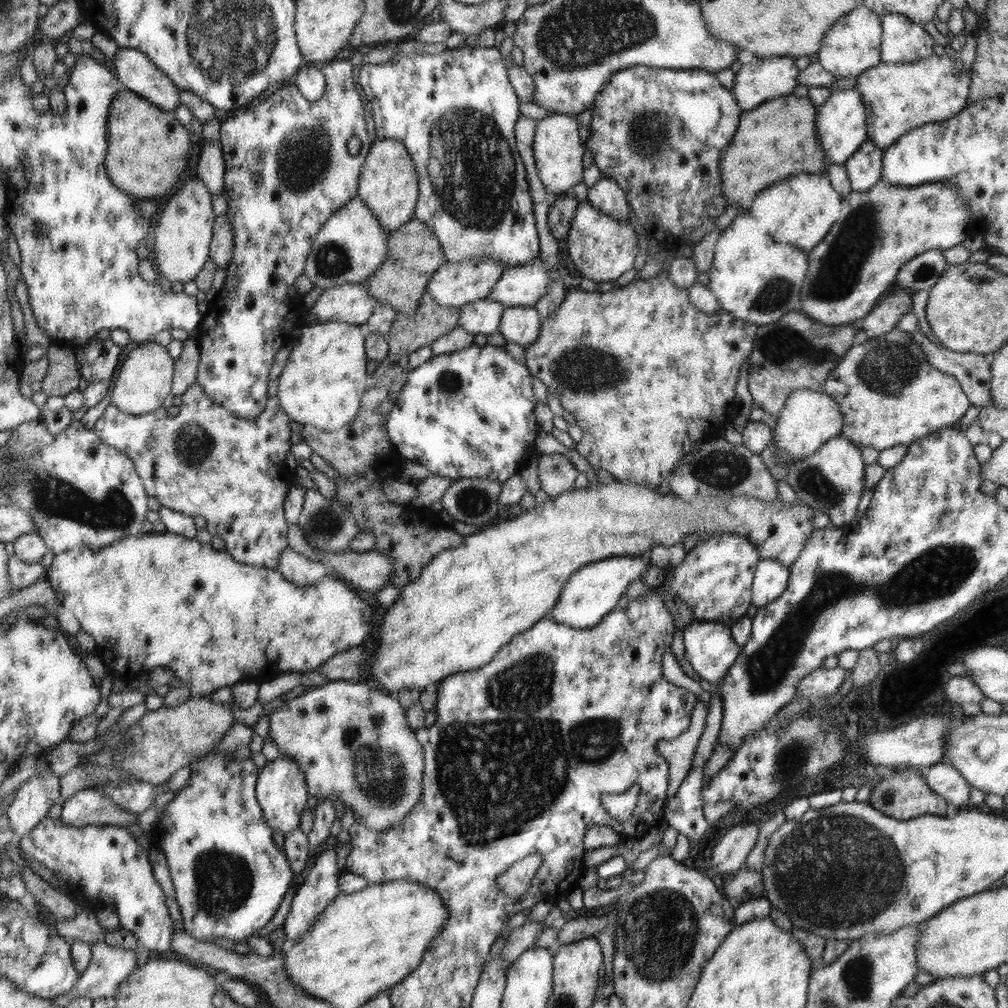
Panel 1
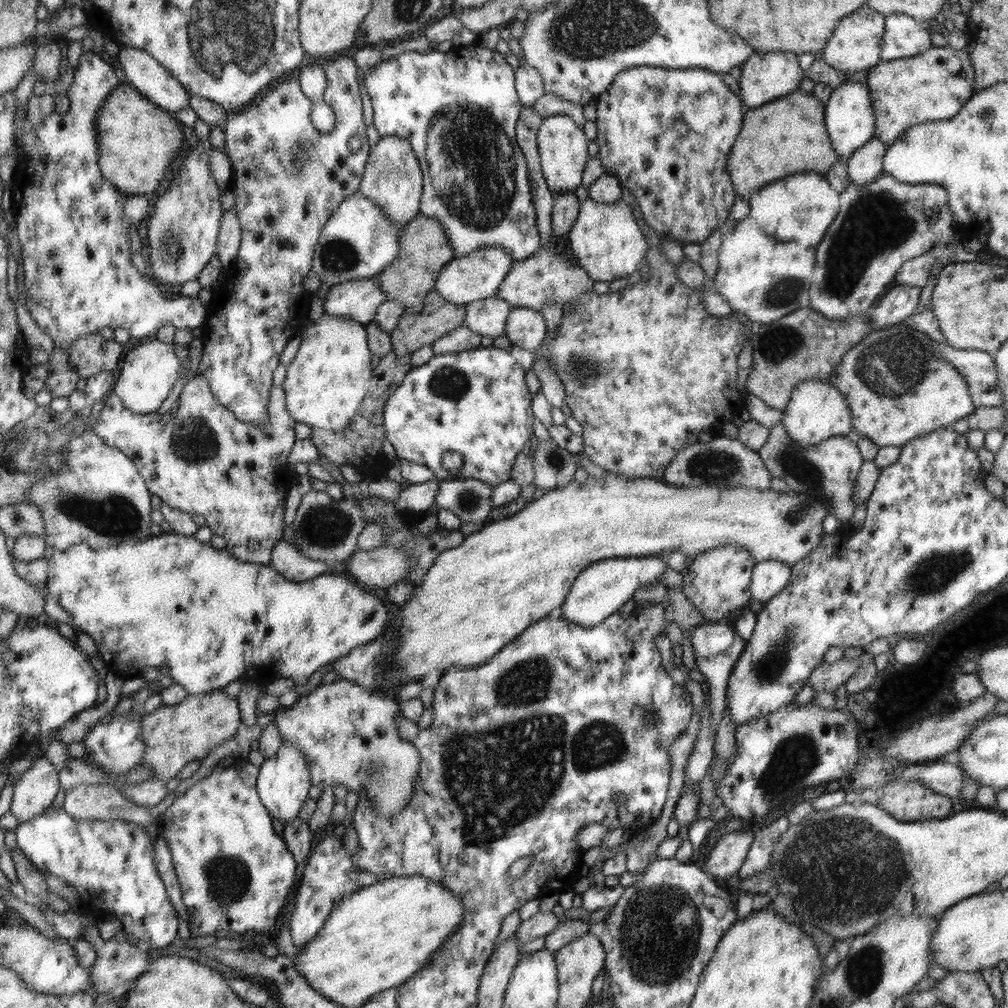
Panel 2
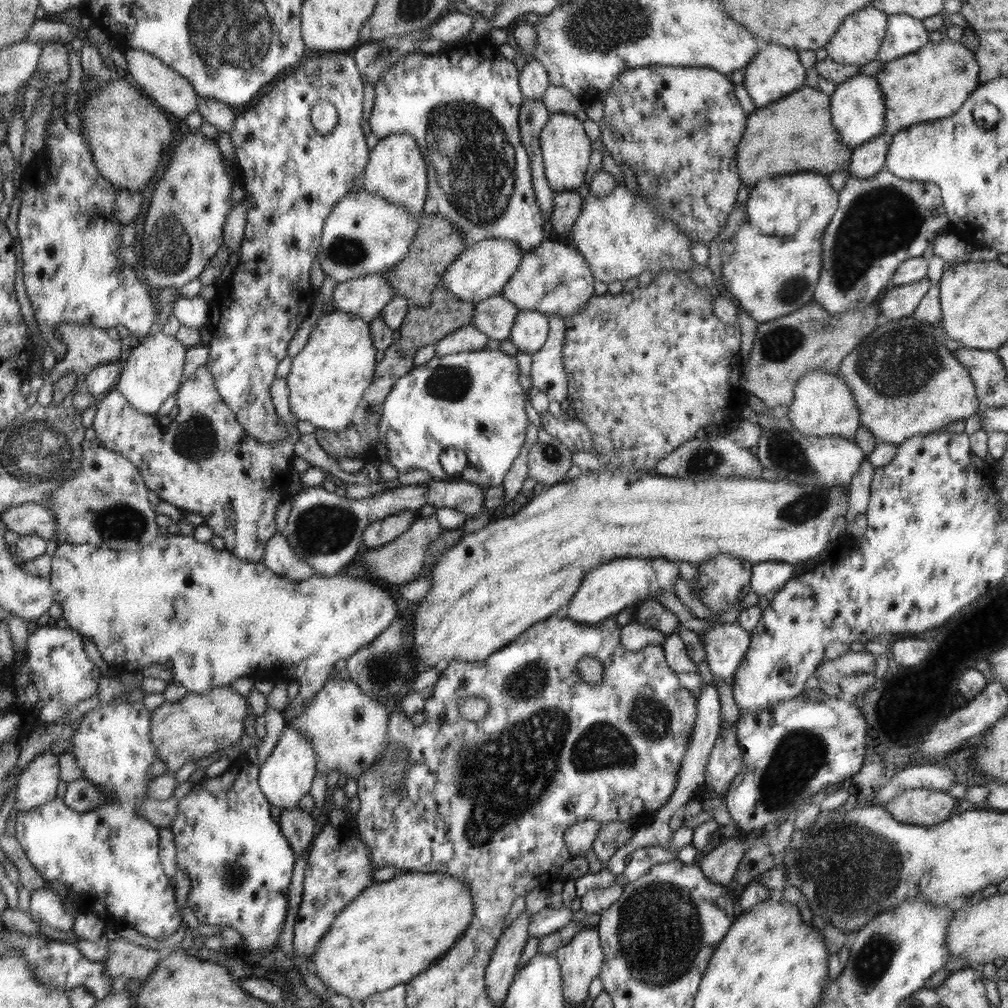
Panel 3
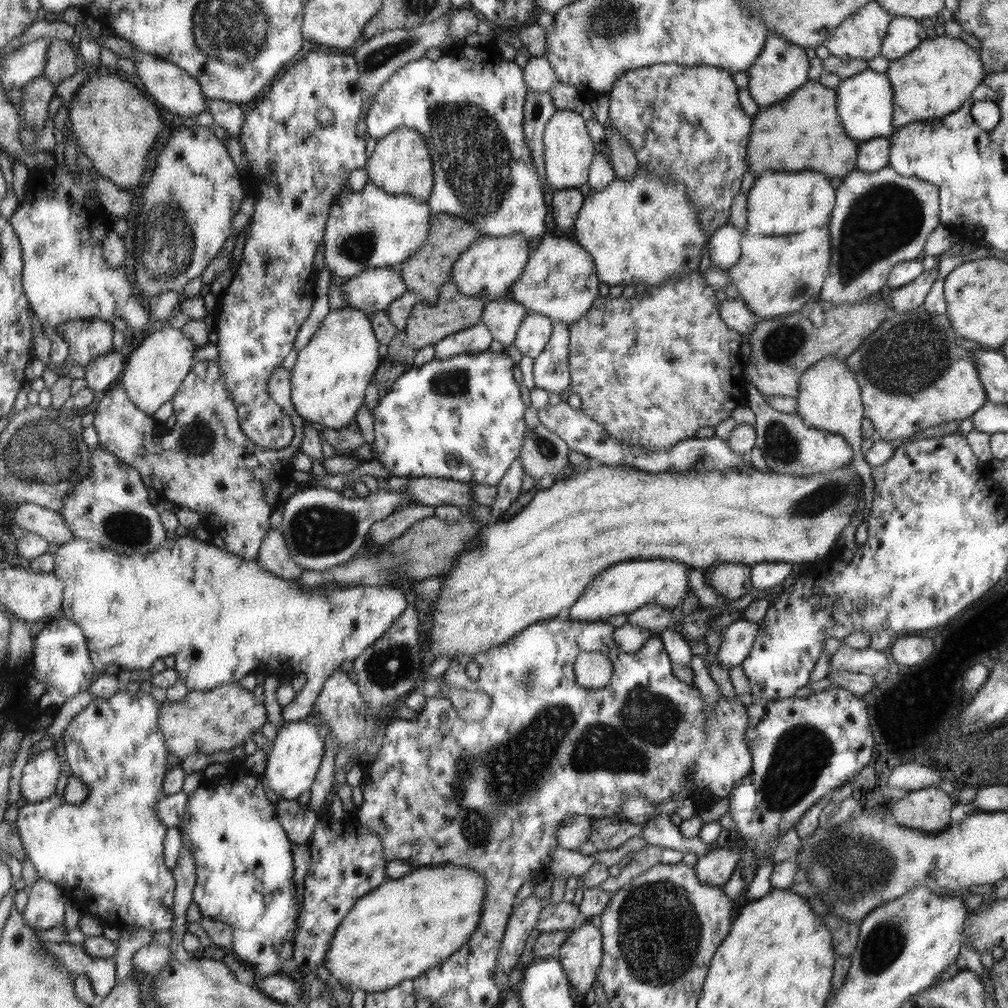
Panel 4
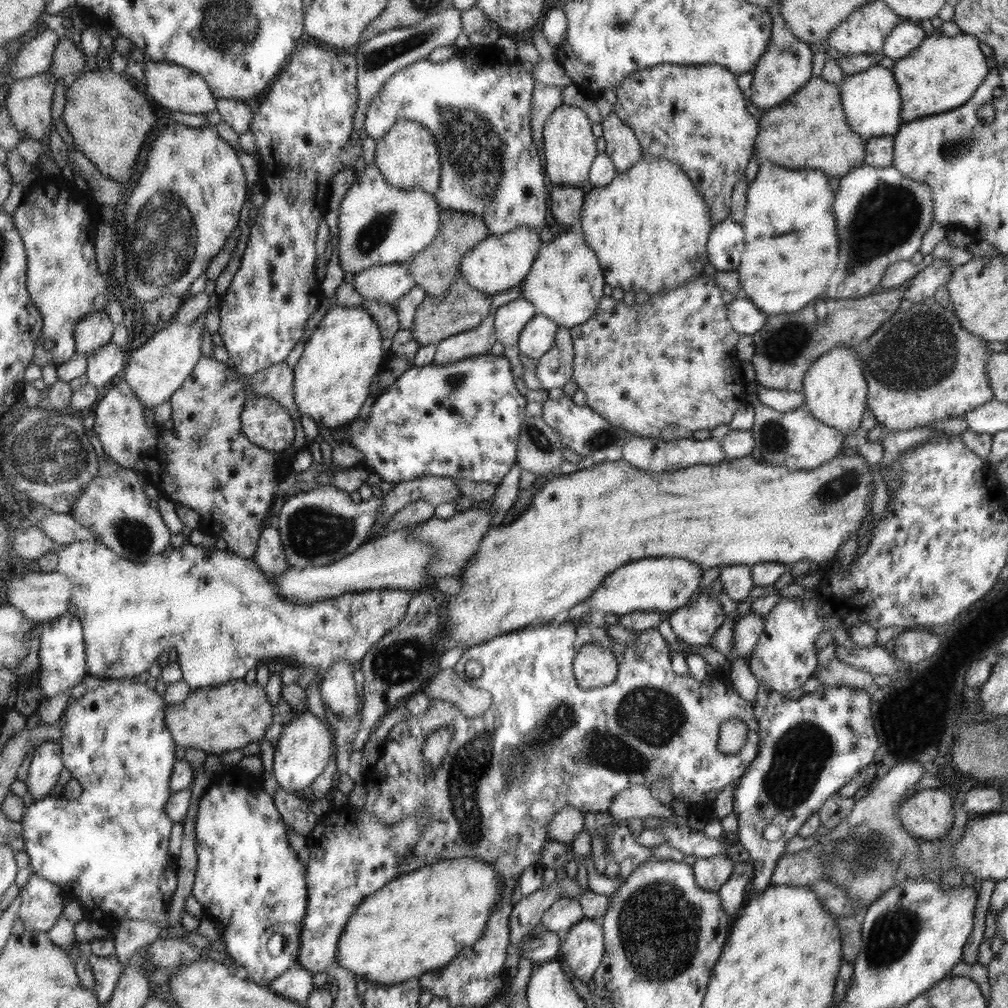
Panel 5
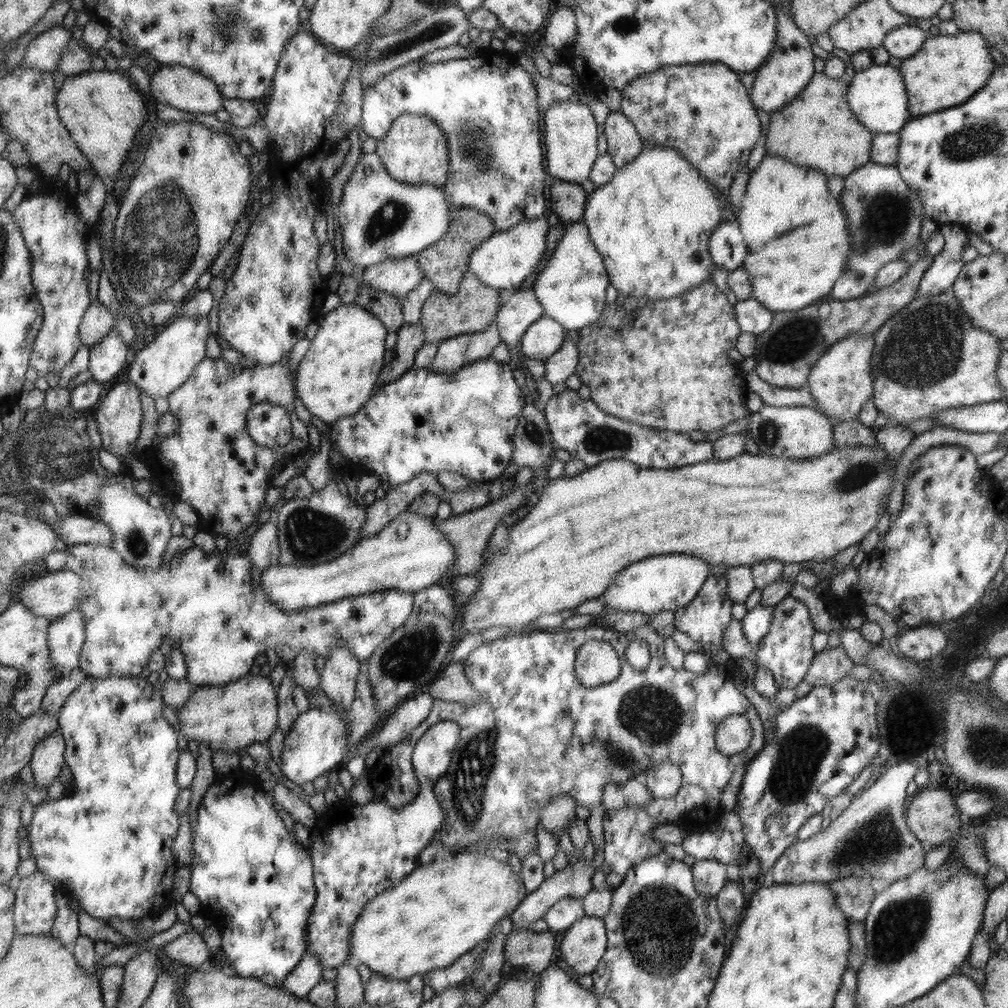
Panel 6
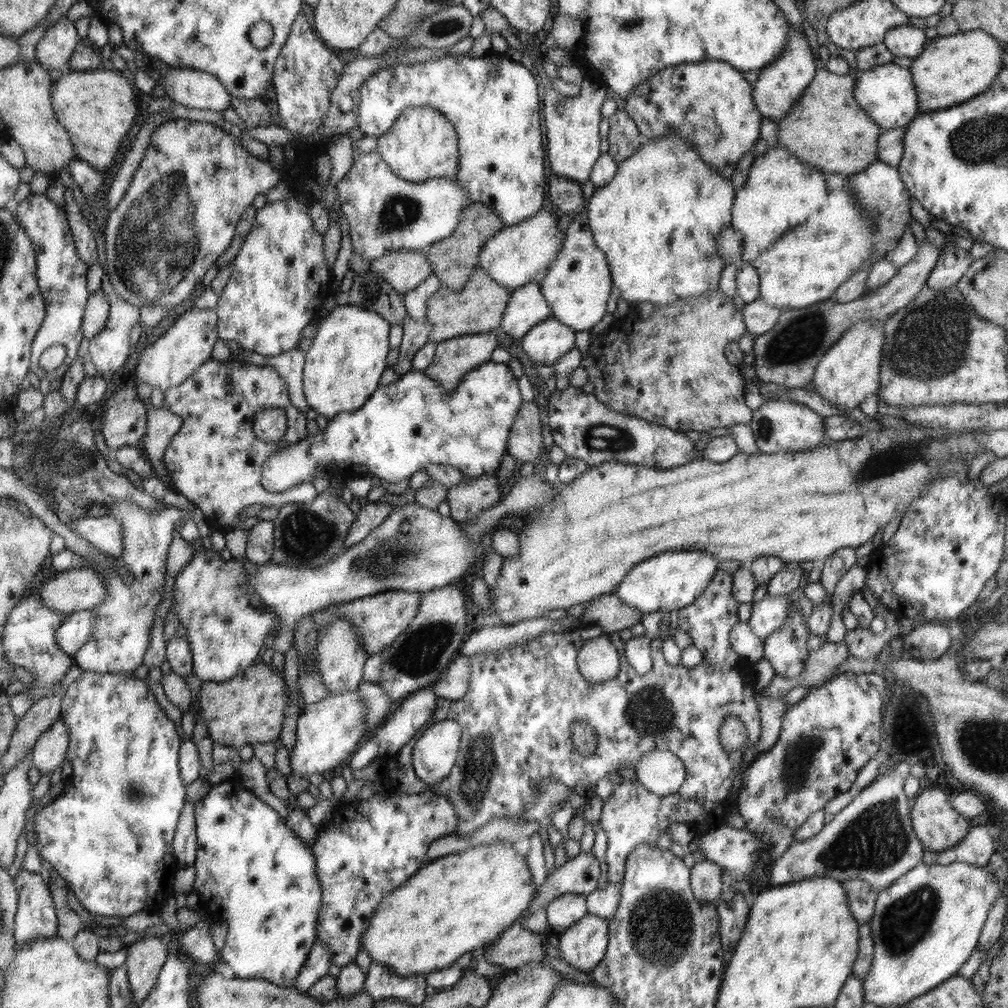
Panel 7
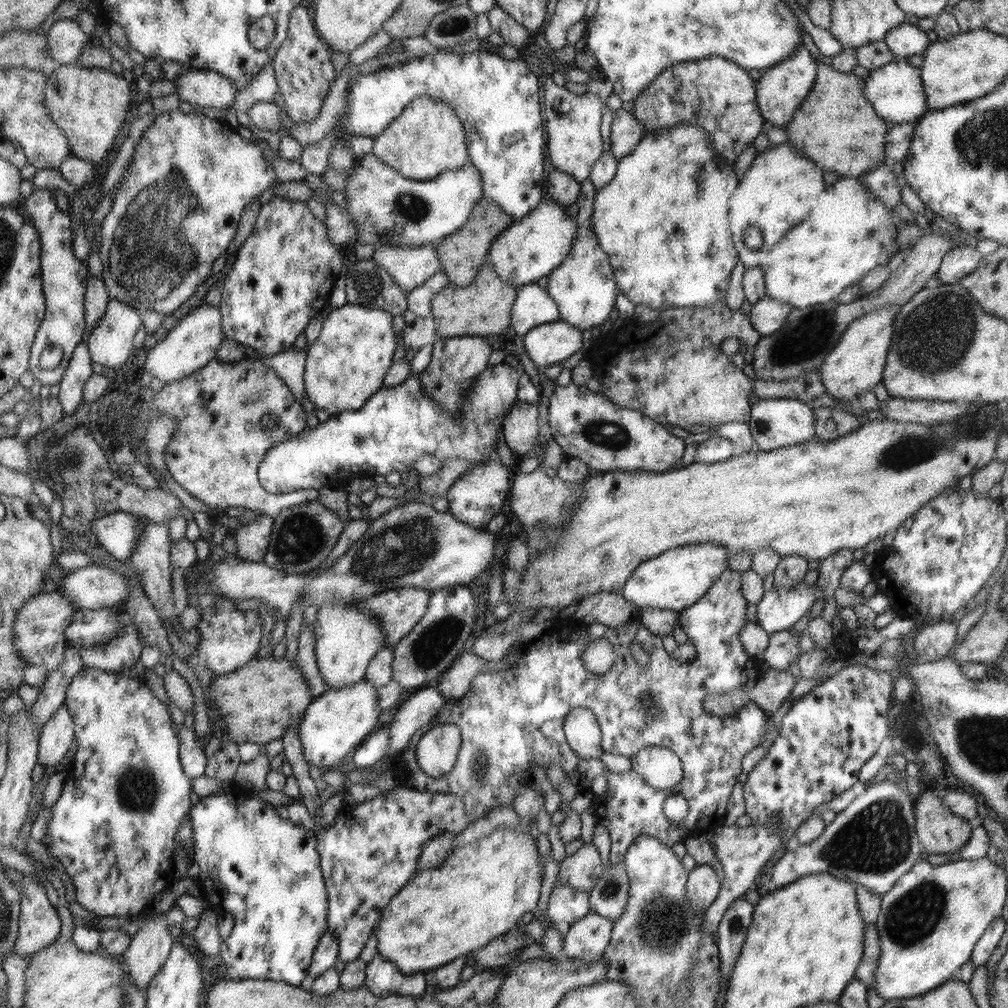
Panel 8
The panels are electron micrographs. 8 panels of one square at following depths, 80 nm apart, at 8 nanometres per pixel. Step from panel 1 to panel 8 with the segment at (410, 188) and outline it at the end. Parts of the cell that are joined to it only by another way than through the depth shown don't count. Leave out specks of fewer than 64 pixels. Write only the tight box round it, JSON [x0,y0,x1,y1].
[371,96,469,181]

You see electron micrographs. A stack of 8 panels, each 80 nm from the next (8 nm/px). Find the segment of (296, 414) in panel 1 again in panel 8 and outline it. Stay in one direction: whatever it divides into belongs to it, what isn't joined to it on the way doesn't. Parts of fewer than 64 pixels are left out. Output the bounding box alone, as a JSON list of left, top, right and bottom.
[303,303,396,415]

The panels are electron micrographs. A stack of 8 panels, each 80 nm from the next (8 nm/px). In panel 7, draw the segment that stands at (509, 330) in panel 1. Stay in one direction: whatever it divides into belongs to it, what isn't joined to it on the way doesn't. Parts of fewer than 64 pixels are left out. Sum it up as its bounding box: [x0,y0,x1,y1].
[522,317,574,365]

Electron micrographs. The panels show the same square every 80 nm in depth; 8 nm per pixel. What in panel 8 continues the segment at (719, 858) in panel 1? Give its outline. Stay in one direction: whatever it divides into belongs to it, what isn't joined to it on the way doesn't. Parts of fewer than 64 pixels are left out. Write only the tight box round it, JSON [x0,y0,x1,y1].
[687,865,721,914]

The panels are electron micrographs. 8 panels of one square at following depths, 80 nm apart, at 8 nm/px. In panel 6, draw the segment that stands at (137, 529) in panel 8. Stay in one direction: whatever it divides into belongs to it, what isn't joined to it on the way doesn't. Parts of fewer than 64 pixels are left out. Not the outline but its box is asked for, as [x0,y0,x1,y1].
[49,514,112,546]

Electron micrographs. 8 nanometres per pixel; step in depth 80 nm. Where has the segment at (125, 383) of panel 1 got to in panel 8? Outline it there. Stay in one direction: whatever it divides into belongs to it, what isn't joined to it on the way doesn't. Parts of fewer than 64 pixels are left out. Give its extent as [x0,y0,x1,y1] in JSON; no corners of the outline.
[142,303,225,384]

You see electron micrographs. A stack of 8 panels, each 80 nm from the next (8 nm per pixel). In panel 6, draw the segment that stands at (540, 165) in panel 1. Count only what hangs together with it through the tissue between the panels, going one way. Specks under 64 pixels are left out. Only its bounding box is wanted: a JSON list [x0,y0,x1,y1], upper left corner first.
[544,100,598,184]

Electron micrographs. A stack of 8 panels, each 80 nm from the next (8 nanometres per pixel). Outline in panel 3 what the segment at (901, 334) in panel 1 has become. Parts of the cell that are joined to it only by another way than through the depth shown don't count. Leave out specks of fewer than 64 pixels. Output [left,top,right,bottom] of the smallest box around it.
[837,315,981,445]

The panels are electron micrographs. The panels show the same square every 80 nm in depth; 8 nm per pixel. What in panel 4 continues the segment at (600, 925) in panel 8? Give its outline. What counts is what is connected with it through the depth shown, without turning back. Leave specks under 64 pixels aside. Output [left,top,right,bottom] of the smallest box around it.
[557,921,603,997]

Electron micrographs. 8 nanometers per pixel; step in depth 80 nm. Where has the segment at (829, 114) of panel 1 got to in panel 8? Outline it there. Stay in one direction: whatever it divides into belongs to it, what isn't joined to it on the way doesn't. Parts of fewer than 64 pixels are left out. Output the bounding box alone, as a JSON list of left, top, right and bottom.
[864,58,929,128]

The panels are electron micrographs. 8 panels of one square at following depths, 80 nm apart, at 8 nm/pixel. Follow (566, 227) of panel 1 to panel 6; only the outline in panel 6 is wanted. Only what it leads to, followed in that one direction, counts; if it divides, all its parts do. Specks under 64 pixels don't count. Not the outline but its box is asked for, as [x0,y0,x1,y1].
[549,180,587,225]

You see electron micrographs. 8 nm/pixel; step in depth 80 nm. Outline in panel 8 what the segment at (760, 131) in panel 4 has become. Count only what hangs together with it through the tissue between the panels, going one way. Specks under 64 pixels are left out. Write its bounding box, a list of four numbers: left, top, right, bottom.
[784,62,889,177]

